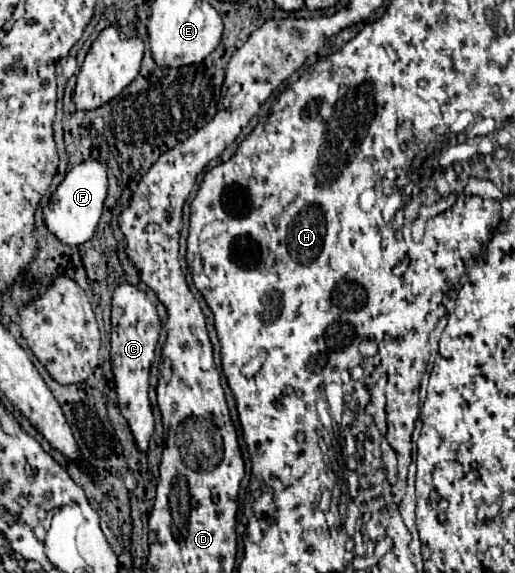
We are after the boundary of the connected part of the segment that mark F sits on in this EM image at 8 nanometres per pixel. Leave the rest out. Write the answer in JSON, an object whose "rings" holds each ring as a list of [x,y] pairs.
{"rings":[[[84,161],[80,165],[74,165],[66,173],[62,183],[54,191],[54,195],[50,197],[48,209],[44,209],[44,223],[48,225],[48,231],[52,235],[56,235],[56,239],[64,245],[78,247],[78,245],[86,243],[96,231],[96,225],[98,225],[102,209],[104,209],[106,193],[108,193],[108,175],[106,175],[106,167],[102,163]]]}

